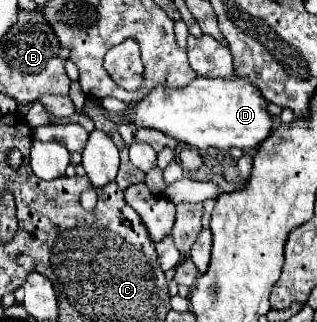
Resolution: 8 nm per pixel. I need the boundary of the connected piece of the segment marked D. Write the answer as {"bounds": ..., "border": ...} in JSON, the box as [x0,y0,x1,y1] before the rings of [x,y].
{"bounds":[127,76,273,152],"border":[[[197,76],[181,90],[159,86],[137,102],[135,108],[129,108],[127,116],[137,124],[137,128],[155,128],[197,150],[215,146],[221,152],[231,148],[241,148],[245,152],[257,150],[261,142],[269,138],[273,126],[267,100],[261,98],[261,92],[257,92],[249,80],[239,76],[231,76],[229,80]]]}

